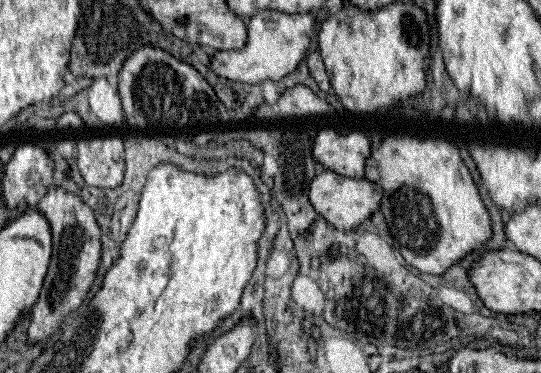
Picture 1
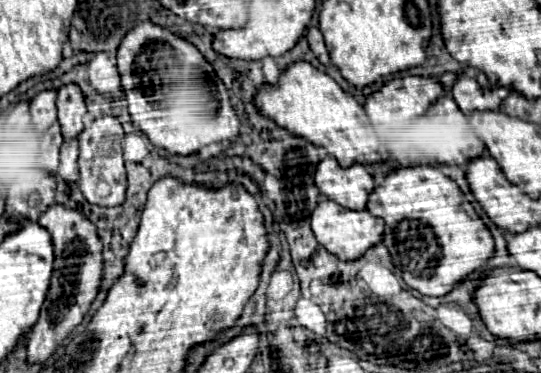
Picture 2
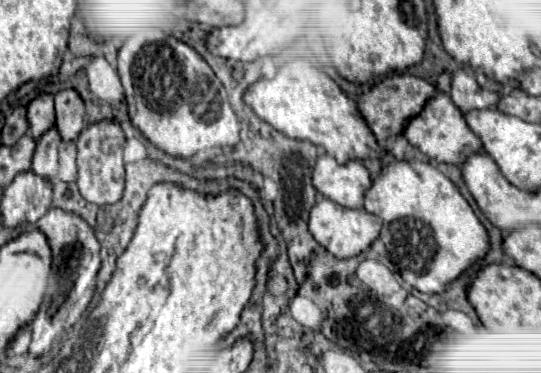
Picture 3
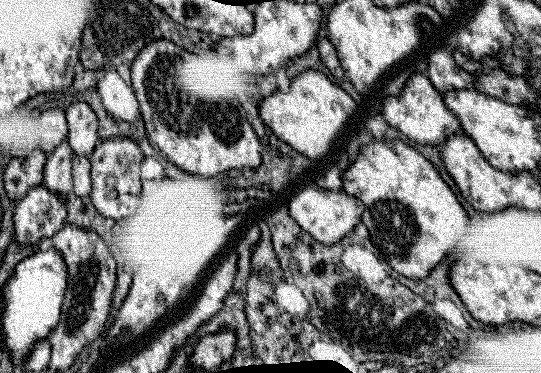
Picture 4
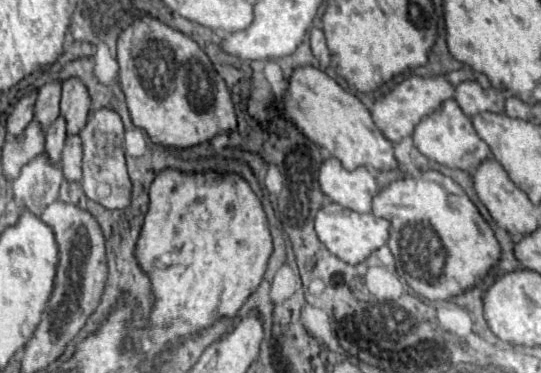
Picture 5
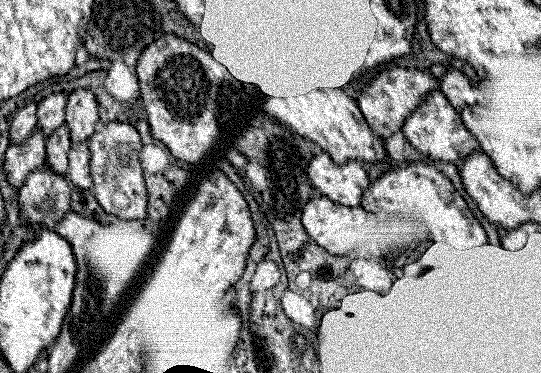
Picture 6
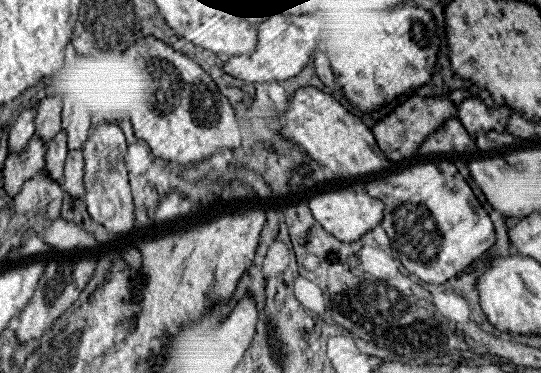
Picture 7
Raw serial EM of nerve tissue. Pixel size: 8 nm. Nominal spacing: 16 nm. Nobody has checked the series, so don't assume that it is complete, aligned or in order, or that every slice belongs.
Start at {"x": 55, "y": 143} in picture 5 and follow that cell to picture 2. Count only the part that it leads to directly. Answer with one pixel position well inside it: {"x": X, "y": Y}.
{"x": 49, "y": 160}

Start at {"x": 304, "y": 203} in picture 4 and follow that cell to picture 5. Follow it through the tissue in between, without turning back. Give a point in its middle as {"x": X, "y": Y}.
{"x": 353, "y": 237}

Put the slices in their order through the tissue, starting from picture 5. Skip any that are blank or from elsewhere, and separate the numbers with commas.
5, 7, 6, 2, 1, 3, 4

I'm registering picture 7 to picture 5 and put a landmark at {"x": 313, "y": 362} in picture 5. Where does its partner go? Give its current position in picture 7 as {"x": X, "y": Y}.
{"x": 308, "y": 338}

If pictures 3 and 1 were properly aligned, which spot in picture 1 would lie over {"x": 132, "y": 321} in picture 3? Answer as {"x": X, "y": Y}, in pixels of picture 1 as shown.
{"x": 132, "y": 307}

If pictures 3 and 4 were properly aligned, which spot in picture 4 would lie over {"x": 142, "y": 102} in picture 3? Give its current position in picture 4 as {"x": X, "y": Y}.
{"x": 159, "y": 118}

